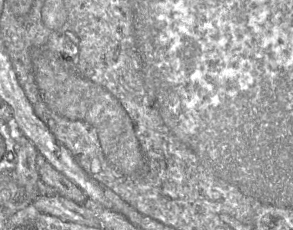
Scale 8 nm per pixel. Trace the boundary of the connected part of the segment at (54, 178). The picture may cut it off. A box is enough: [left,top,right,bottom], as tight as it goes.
[38,157,88,204]

